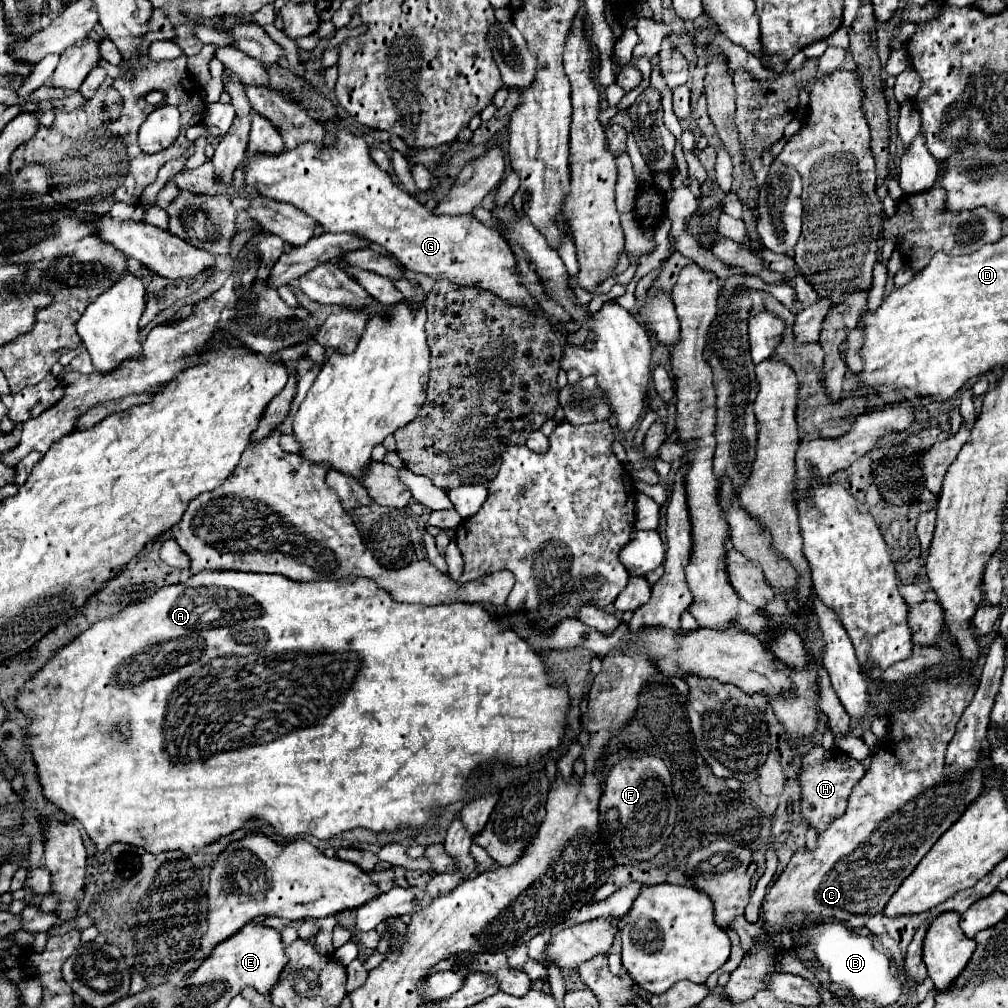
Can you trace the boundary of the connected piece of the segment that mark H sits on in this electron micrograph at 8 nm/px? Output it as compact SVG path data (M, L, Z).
M814 747L804 755L802 769L798 775L798 783L802 789L800 813L808 821L808 825L814 827L814 831L818 835L824 833L824 829L830 827L832 821L836 821L840 815L844 815L848 797L850 797L852 789L856 787L856 783L864 777L864 773L866 773L864 765L860 761L848 757L838 747L828 749L828 751L824 751L822 747Z

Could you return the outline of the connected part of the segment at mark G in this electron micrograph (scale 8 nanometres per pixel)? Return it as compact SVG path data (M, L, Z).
M340 129L340 131L334 131L332 145L318 147L316 143L306 141L294 149L284 149L280 155L250 155L244 159L242 171L244 171L246 185L252 185L254 189L258 189L260 195L280 203L294 205L296 209L316 219L330 233L356 233L372 243L382 245L410 271L424 273L430 277L446 275L454 283L480 285L482 289L488 289L496 293L498 297L502 297L506 303L528 305L536 309L536 313L540 311L540 307L530 297L530 293L518 283L516 279L518 271L516 271L512 249L494 227L480 223L472 215L458 215L458 217L434 215L428 207L418 203L416 197L412 197L408 191L398 187L392 181L392 177L372 161L370 149L360 135Z

